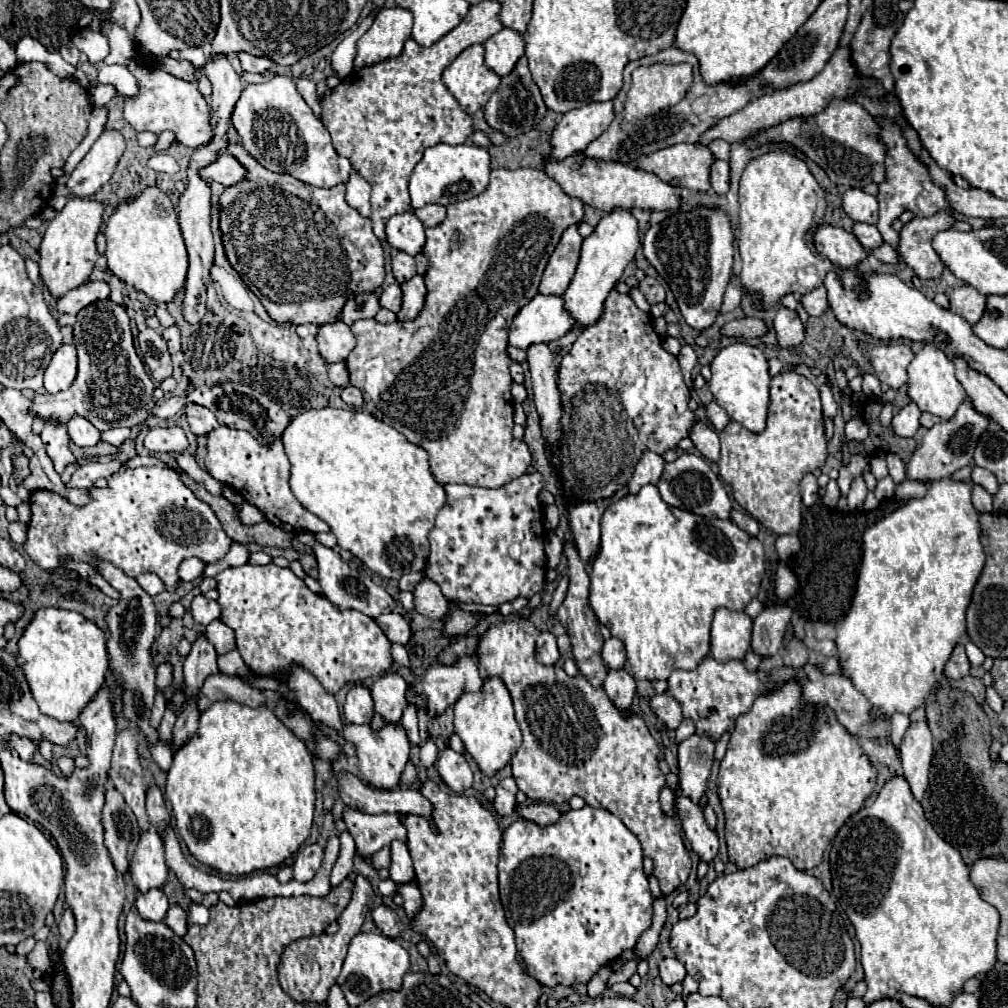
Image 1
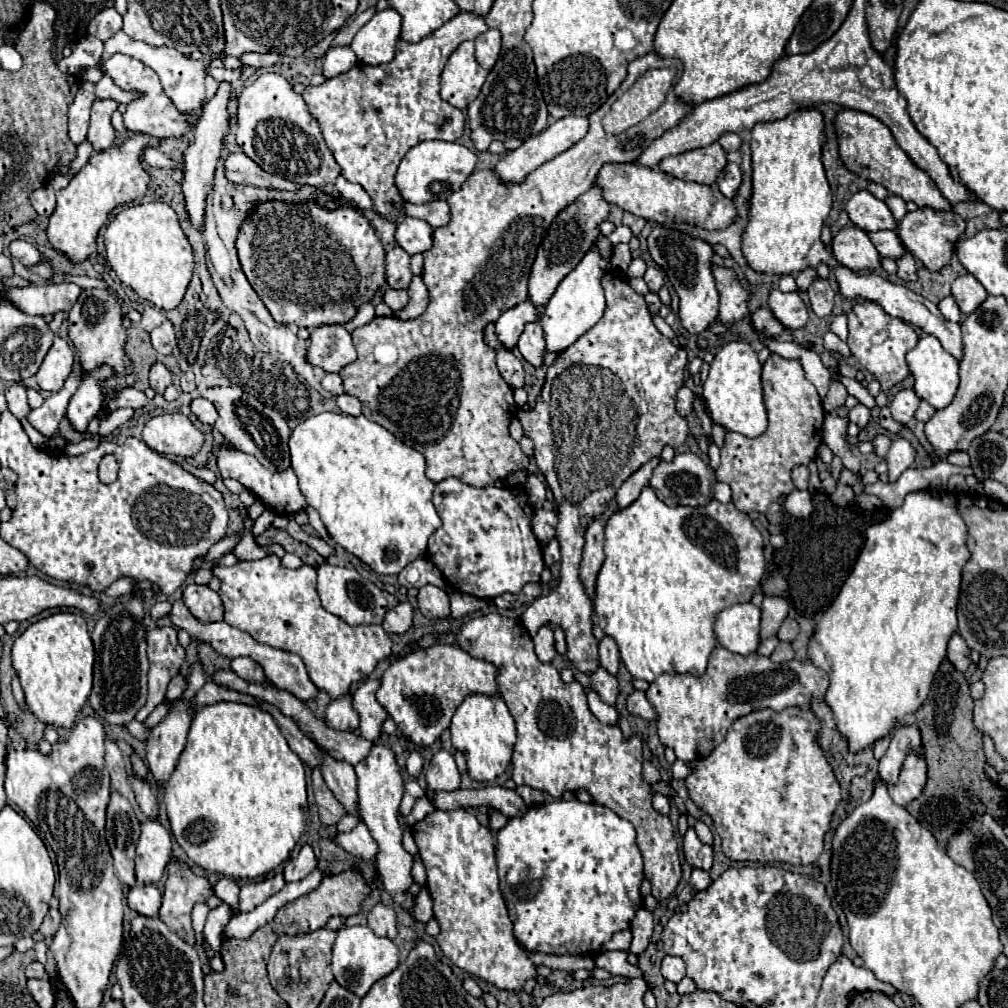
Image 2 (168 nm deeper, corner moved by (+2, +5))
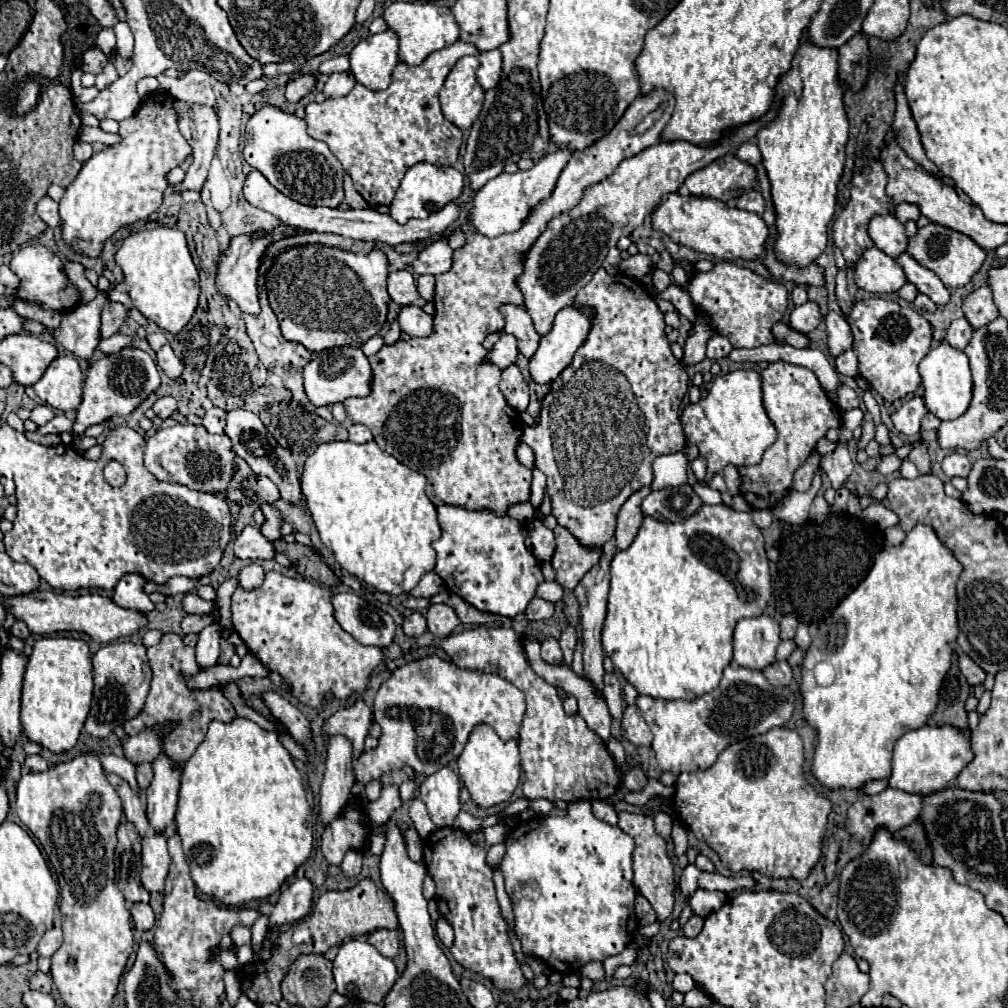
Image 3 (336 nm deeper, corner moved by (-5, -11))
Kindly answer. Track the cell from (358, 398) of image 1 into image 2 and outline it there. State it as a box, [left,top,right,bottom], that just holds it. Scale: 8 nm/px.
[337,394,361,416]

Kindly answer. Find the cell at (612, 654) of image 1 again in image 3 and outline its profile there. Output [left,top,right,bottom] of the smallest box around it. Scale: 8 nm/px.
[602,674,622,720]

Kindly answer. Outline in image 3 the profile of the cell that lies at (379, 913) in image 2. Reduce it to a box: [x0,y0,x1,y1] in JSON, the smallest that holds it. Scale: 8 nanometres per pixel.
[368,930,400,958]

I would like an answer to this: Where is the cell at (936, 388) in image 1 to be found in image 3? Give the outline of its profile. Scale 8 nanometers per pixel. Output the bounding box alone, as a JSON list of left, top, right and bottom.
[918,342,972,420]

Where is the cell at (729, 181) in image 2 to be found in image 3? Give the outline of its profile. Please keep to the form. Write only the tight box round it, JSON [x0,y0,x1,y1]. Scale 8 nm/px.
[736,190,766,214]

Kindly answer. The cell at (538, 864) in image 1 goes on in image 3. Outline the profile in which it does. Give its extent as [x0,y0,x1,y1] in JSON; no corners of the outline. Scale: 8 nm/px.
[500,800,638,974]

